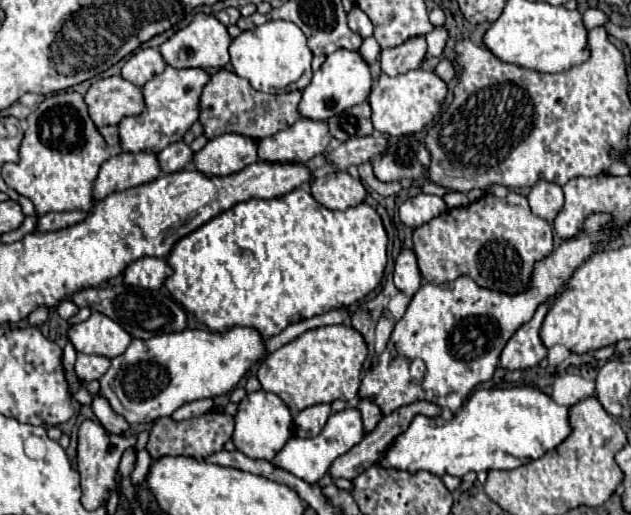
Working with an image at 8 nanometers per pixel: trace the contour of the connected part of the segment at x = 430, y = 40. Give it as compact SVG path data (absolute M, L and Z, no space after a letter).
M436 27L432 33L428 33L428 35L426 35L428 49L426 49L426 57L424 57L424 61L430 59L430 57L440 57L442 51L444 51L444 43L446 43L446 39L448 39L448 35L446 35L446 29L442 29L442 27Z

